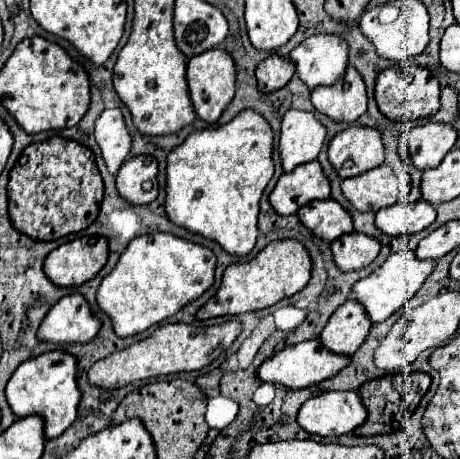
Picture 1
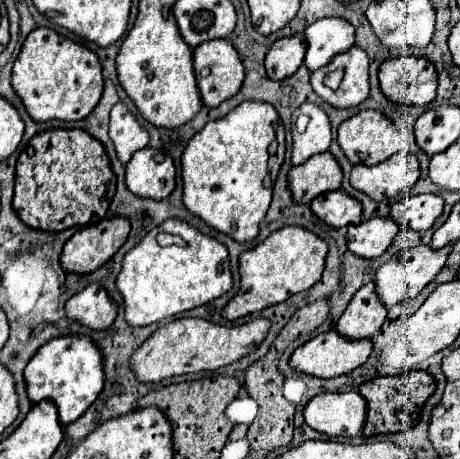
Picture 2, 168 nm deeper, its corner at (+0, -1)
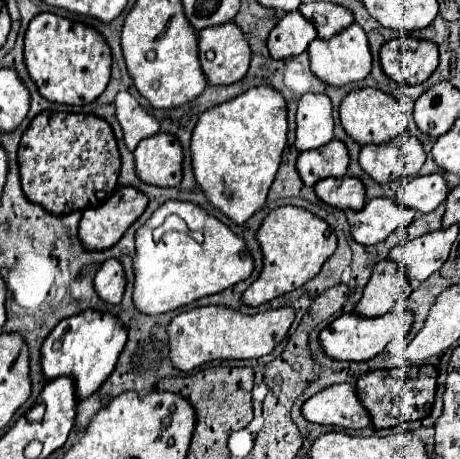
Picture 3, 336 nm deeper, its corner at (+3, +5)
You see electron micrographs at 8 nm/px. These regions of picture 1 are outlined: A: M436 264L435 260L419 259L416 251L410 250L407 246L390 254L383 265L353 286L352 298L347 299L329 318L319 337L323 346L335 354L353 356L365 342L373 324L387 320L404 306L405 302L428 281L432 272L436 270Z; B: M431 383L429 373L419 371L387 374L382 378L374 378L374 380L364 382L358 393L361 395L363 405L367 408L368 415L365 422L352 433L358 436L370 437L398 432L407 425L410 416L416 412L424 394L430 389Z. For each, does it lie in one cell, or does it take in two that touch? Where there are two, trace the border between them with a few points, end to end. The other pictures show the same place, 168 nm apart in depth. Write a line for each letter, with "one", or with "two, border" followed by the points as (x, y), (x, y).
A: two, border (352, 297), (364, 307), (369, 319), (373, 323)
B: one

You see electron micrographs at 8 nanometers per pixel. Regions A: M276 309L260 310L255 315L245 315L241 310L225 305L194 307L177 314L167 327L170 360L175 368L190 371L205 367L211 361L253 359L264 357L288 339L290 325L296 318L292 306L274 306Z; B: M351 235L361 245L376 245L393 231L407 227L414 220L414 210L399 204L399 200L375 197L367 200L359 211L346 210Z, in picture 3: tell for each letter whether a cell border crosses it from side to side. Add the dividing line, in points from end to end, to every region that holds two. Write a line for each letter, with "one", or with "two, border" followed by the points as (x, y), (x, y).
A: one
B: one

